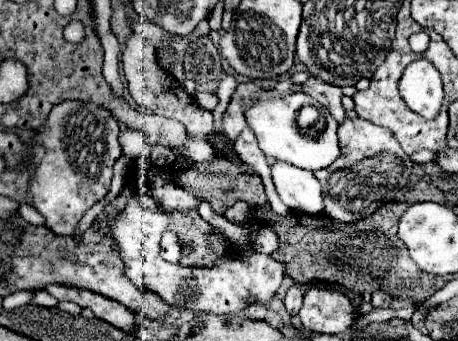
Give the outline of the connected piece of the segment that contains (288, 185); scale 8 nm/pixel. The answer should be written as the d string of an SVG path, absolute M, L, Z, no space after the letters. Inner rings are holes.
M275 162L271 176L281 202L293 212L309 216L325 214L321 184L311 172L287 162Z

